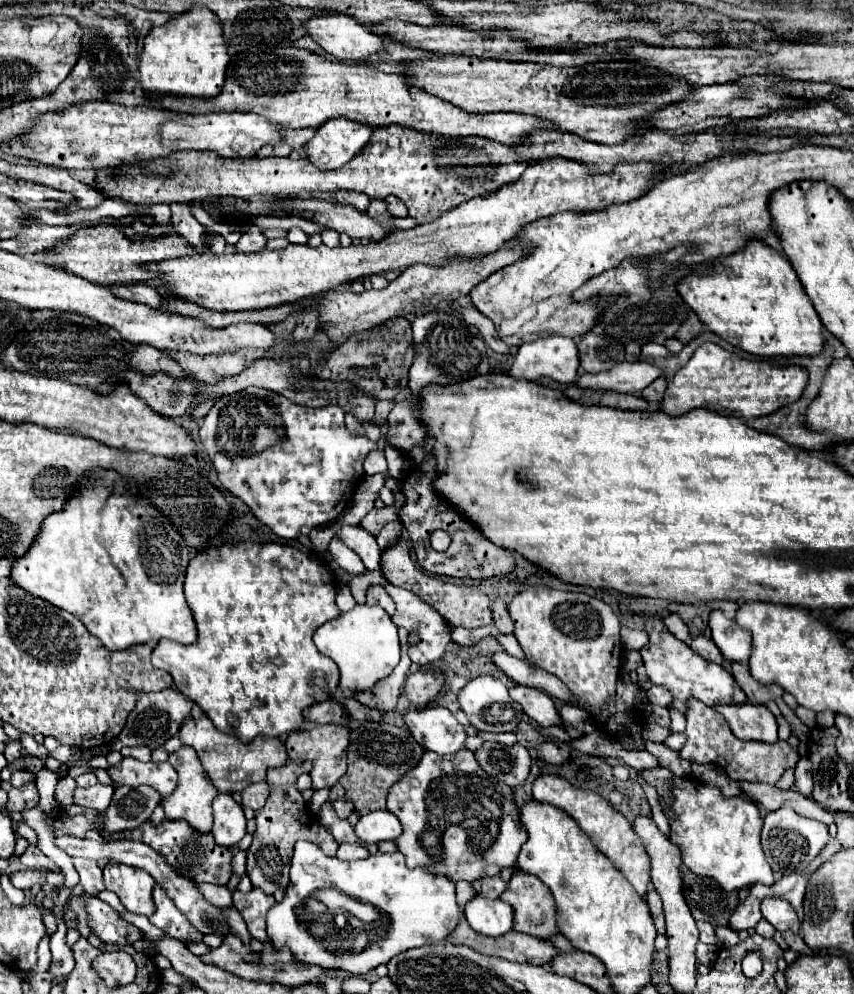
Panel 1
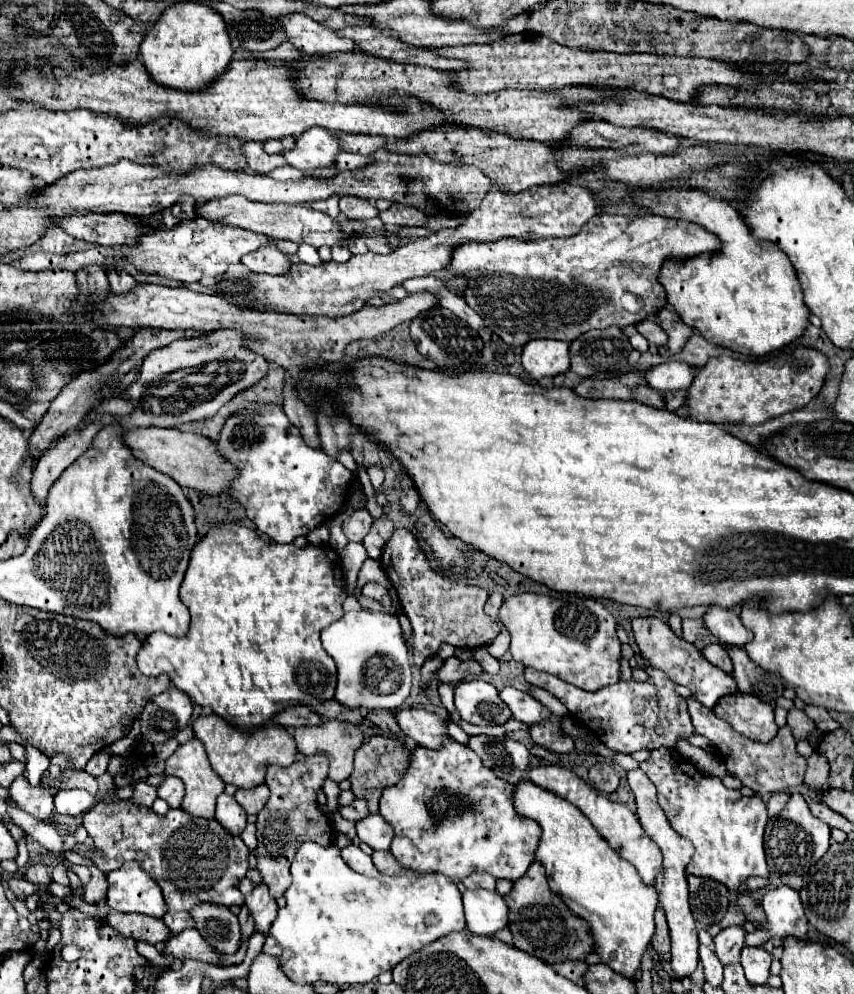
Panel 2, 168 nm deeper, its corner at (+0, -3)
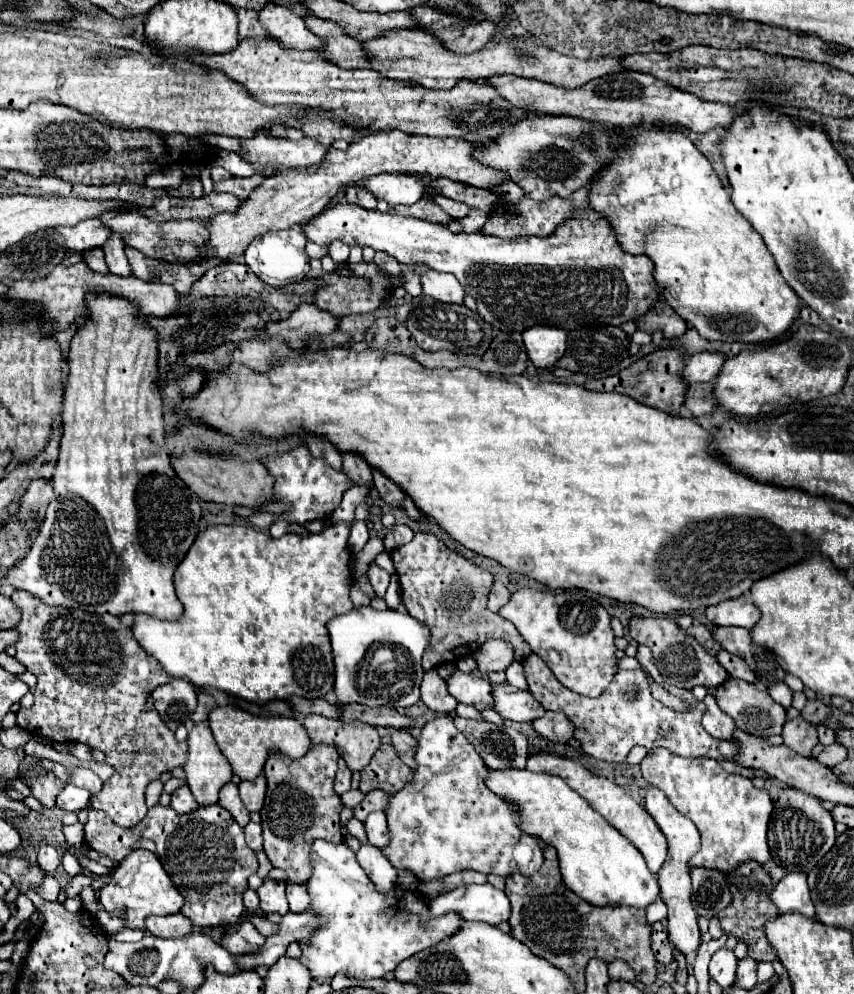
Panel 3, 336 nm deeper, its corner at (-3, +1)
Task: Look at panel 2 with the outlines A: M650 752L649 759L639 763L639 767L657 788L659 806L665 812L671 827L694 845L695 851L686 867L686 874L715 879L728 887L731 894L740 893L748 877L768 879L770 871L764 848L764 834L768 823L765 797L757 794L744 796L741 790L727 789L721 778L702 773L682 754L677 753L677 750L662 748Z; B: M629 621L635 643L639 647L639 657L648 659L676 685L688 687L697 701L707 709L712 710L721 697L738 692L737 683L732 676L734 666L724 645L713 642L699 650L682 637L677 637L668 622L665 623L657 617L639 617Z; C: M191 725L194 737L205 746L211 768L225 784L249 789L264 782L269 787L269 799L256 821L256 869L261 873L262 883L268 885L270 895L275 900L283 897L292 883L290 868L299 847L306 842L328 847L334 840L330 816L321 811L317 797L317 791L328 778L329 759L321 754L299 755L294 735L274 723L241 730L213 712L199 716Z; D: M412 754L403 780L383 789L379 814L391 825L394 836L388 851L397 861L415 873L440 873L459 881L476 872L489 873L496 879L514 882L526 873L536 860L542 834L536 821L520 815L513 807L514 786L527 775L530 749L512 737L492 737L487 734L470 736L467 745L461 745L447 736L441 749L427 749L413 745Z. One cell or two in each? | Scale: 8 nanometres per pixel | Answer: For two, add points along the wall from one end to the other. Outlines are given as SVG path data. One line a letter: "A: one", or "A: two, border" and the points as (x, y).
A: one
B: two, border (702, 650), (702, 654), (712, 664), (731, 675)
C: two, border (299, 755), (287, 766), (271, 764), (266, 769), (264, 781)
D: two, border (466, 746), (497, 776), (513, 786)

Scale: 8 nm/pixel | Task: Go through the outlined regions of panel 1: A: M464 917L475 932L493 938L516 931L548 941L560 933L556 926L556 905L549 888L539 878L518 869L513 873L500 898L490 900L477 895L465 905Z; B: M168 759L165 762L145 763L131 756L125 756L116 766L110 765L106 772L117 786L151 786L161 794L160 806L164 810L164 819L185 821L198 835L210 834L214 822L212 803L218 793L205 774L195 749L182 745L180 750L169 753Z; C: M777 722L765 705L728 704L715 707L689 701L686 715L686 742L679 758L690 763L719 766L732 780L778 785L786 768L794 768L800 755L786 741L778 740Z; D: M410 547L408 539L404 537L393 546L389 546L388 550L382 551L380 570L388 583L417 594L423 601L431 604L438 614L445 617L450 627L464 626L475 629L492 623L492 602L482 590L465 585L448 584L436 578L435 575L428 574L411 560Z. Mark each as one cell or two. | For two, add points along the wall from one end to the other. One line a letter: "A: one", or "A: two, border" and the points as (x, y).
A: two, border (499, 899), (507, 903), (512, 909), (514, 930)
B: two, border (168, 760), (176, 771), (177, 780), (174, 788), (162, 797)
C: two, border (714, 707), (724, 718), (728, 728), (736, 737), (766, 743), (778, 741)
D: one

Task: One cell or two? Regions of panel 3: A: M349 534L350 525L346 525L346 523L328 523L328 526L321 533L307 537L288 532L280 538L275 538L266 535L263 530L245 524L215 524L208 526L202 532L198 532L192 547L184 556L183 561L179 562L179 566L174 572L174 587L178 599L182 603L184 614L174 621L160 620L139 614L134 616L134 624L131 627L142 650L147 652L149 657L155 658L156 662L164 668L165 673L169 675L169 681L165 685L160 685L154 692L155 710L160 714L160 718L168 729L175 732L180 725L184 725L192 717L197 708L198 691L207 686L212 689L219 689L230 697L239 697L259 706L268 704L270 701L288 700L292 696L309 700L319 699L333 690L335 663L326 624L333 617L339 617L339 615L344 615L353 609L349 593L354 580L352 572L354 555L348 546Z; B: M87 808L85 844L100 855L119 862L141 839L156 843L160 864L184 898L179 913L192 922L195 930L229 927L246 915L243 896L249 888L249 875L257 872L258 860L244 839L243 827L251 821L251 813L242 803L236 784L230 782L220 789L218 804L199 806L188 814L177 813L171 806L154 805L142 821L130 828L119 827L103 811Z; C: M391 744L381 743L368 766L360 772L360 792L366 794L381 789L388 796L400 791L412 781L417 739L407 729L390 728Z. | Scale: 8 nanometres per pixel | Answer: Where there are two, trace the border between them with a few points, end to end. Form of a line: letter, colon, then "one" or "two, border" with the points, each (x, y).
A: two, border (169, 678), (176, 676), (186, 678), (198, 690)
B: two, border (218, 804), (223, 806), (229, 812), (232, 819), (242, 827)
C: two, border (392, 744), (399, 758), (412, 768)

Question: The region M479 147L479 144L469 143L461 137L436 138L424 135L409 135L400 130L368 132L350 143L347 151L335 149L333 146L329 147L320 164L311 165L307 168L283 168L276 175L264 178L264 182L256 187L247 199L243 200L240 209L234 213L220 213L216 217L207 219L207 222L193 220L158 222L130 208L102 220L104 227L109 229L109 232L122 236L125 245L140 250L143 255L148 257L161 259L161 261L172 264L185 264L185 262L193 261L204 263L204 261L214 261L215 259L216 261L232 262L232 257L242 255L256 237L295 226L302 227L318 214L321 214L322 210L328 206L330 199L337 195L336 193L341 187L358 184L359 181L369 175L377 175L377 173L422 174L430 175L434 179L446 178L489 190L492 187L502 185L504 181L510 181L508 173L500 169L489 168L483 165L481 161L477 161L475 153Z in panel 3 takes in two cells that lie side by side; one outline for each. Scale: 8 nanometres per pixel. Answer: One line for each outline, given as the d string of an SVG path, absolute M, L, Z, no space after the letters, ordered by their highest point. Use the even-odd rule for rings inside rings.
M400 130L368 132L350 143L347 151L331 146L320 164L307 168L283 168L276 175L264 178L264 182L243 200L240 209L207 219L208 239L197 245L198 256L194 261L204 263L216 259L232 262L232 257L242 255L256 237L295 226L302 227L321 214L341 187L358 184L369 175L422 174L489 190L510 181L508 173L477 161L475 153L479 147L479 144L469 143L461 137L409 135Z
M126 208L113 217L103 218L103 224L111 233L122 236L124 244L140 250L143 255L172 264L193 262L198 256L197 245L208 239L207 222L193 220L153 221L137 210Z

